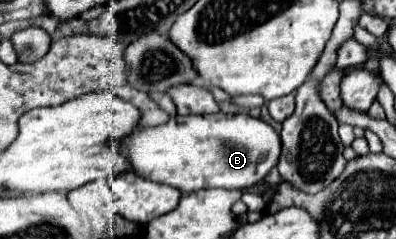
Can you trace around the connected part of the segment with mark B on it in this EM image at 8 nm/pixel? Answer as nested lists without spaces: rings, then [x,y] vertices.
[[[212,113],[212,115],[190,115],[190,117],[172,117],[168,123],[158,127],[144,127],[130,137],[124,139],[122,153],[128,157],[132,171],[142,173],[150,181],[168,183],[184,193],[192,193],[196,189],[220,187],[220,189],[248,189],[260,183],[280,159],[282,141],[272,125],[262,119],[256,119],[248,113]]]

